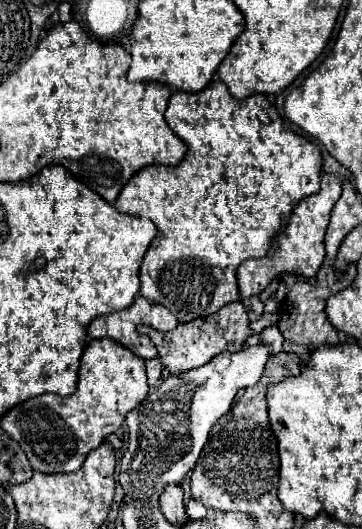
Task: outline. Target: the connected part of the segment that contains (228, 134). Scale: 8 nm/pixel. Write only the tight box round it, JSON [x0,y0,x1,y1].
[114,80,322,324]

